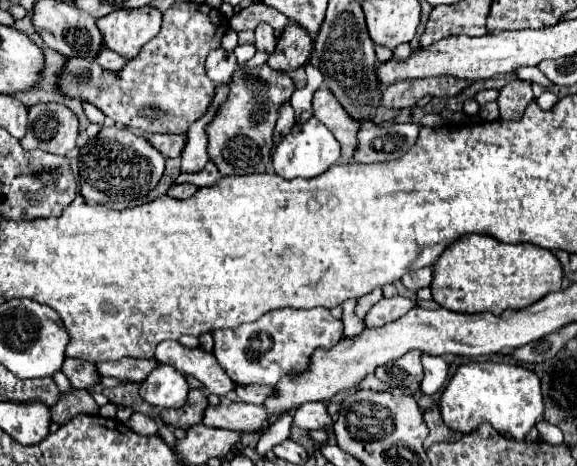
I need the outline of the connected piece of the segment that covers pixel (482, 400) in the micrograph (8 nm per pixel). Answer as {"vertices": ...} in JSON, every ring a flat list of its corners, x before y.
{"vertices":[[471,362,457,368,455,376,447,384,439,400,441,416,445,424,461,434,475,430,479,424,489,422,499,434,523,440,543,414,543,394,539,376,523,366]]}

